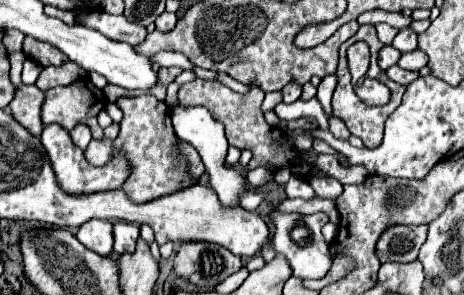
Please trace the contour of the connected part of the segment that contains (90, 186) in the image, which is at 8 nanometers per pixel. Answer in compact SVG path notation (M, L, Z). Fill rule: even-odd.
M49 124L43 128L43 134L41 134L41 142L51 158L51 164L53 164L53 170L57 174L57 182L61 184L61 188L69 194L81 194L81 192L105 192L105 190L113 190L113 188L121 188L123 182L127 180L129 176L129 160L123 152L115 152L111 162L101 166L101 168L95 168L91 166L85 156L83 156L83 150L77 148L73 142L71 142L71 136L65 128L57 126L57 124Z

